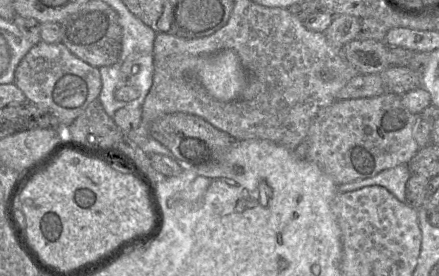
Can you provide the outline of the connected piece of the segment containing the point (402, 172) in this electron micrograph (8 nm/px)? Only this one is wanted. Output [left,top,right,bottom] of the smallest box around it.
[338,164,411,202]

